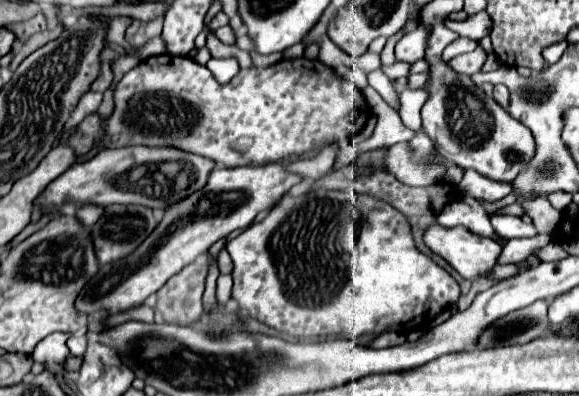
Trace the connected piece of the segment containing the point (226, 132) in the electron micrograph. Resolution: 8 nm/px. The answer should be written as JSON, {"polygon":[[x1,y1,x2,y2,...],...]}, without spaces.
{"polygon":[[159,54,139,62,133,70,123,74,113,90,115,108,103,118,97,112,85,116,85,120,69,136,67,144,75,150,75,156,89,154,95,144,109,148,123,146,149,146,149,148,179,148,191,154,205,156,221,166,247,166,247,164,267,164,277,162,289,154,303,154,313,146,345,138,355,126,357,134,371,116,369,106,361,90,357,90,349,80,339,78,333,68,327,68,319,60,305,58,305,78,303,78,303,58,281,60,269,68,249,68,241,70,229,84,219,84,205,66,193,62,185,56]]}

